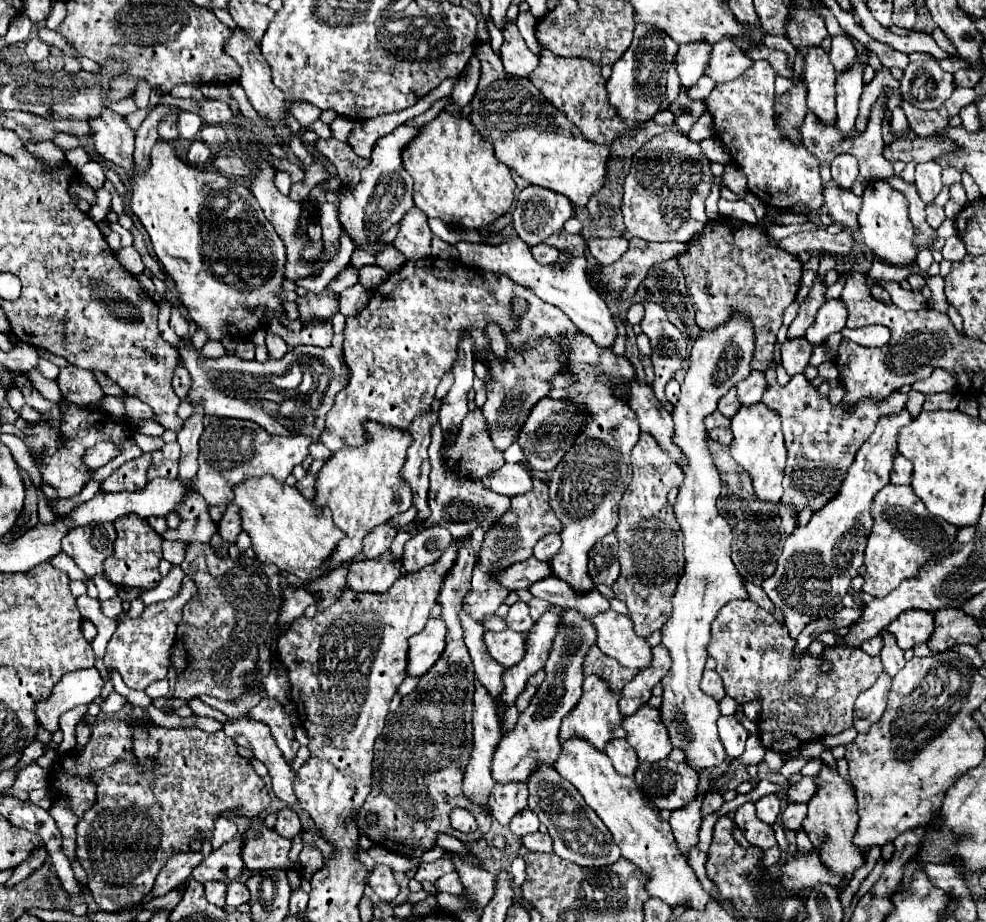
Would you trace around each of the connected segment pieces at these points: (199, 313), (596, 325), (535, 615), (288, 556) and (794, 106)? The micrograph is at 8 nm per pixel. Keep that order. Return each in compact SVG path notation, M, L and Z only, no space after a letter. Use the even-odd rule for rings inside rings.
M156 142L150 154L150 168L146 172L130 174L130 210L146 228L152 248L164 266L164 272L174 280L182 304L190 318L206 328L212 338L222 340L230 332L254 332L260 328L260 318L282 314L282 280L286 246L276 234L274 226L260 210L252 192L238 180L226 178L218 172L192 168L178 158L172 144Z
M518 236L508 238L500 244L484 244L484 242L470 244L470 242L462 240L456 244L456 248L460 252L460 260L468 260L468 266L478 268L478 270L488 270L494 274L504 274L504 276L512 278L516 284L532 290L540 300L560 308L576 324L576 328L582 334L588 334L594 340L596 346L600 346L600 348L614 346L616 336L618 336L616 322L614 322L614 316L612 316L608 304L600 298L600 294L588 282L584 256L572 258L568 268L556 268L554 264L542 266L532 258L528 244L522 242Z
M532 598L532 602L528 606L530 606L530 616L532 616L534 622L538 622L540 614L544 614L546 610L550 610L550 604L544 602L544 600L538 600L538 598Z
M272 476L252 478L252 482L236 486L234 494L234 504L242 508L242 528L250 534L260 562L276 564L282 572L292 572L304 582L320 580L332 572L324 562L332 556L344 532L334 526L328 506L318 508L314 500L306 500L296 488L276 482Z
M800 78L800 82L796 82L786 94L776 98L776 122L780 122L780 128L792 138L792 142L800 142L796 126L804 122L804 114L808 110L806 92L806 82Z

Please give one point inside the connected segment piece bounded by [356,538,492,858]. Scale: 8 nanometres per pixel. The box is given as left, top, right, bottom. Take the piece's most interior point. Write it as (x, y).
(420, 758)

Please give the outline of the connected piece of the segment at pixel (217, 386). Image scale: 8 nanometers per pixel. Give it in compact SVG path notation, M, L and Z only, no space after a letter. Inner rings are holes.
M336 334L334 344L328 348L318 346L294 346L286 352L282 360L242 360L234 354L226 354L222 358L206 358L200 354L200 350L194 348L192 340L188 336L180 338L180 344L176 346L186 370L192 376L192 388L190 388L190 402L202 404L206 414L210 416L226 416L226 418L238 418L238 420L250 420L256 422L260 428L264 428L268 434L276 436L312 436L320 438L324 430L324 420L328 410L334 406L334 396L344 388L348 382L348 366L344 366L342 358L342 342L344 336Z

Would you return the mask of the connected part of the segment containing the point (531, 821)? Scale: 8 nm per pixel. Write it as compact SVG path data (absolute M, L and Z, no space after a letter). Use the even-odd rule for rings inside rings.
M526 808L526 810L522 810L520 814L516 814L516 818L512 818L512 822L510 822L510 832L516 834L518 838L522 838L524 834L534 834L534 832L538 832L538 826L540 826L540 820L538 820L536 812L530 810L530 808Z

